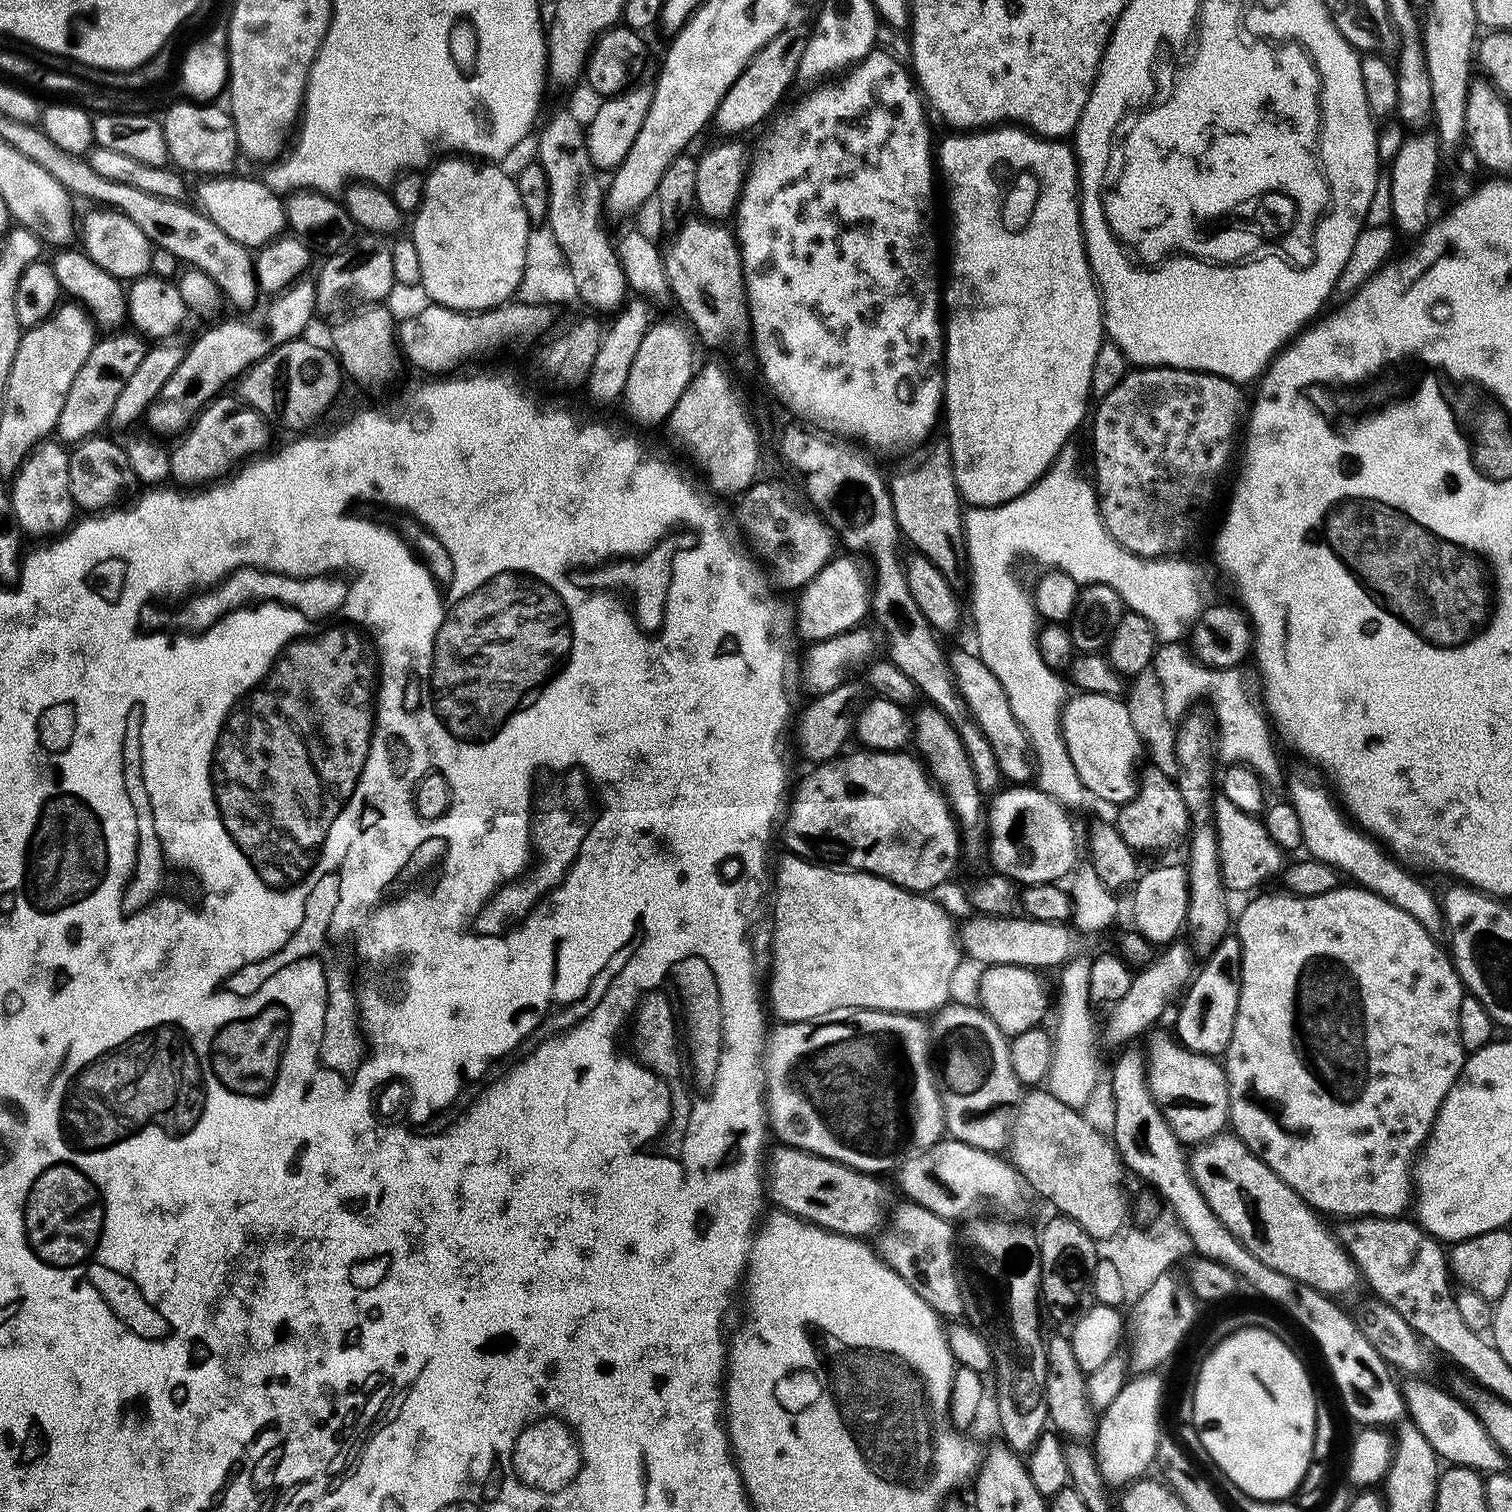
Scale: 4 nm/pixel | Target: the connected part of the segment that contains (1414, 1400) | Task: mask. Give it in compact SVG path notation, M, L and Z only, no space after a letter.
M1410 1378L1406 1381L1402 1391L1409 1421L1422 1431L1422 1436L1430 1443L1439 1459L1455 1467L1471 1467L1482 1474L1507 1469L1507 1457L1501 1454L1500 1448L1486 1434L1485 1427L1469 1405L1467 1407L1450 1393L1426 1382L1427 1379Z

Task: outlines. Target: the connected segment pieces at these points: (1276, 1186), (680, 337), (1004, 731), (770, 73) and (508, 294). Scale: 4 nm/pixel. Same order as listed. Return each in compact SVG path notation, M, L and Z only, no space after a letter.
M1221 1134L1215 1136L1213 1140L1207 1140L1205 1144L1197 1144L1190 1152L1190 1167L1192 1177L1210 1210L1218 1214L1218 1218L1234 1234L1234 1238L1258 1262L1270 1266L1270 1270L1278 1270L1278 1274L1286 1274L1286 1278L1294 1278L1306 1286L1314 1286L1314 1290L1325 1292L1327 1296L1340 1298L1343 1292L1352 1292L1356 1288L1356 1283L1361 1283L1360 1273L1356 1271L1356 1264L1349 1258L1348 1252L1335 1235L1323 1224L1321 1217L1307 1204L1301 1196L1266 1162L1262 1162L1255 1154L1235 1134Z
M653 319L638 346L630 374L626 377L622 405L624 404L630 419L637 420L640 424L663 425L667 421L678 398L682 398L698 371L696 348L698 349L697 341L683 319Z
M956 652L950 656L951 679L955 691L960 692L966 702L972 721L986 736L990 750L994 750L994 758L998 758L1001 777L1016 786L1024 786L1033 779L1034 757L1032 743L1022 730L1018 718L1014 718L1014 710L1010 710L1010 698L1006 698L1006 690L1002 690L1002 682L990 674L990 670L980 661L979 655L968 652Z
M789 26L774 34L774 38L770 38L770 42L766 42L766 46L762 46L762 50L754 54L742 74L738 74L734 86L726 90L714 117L714 128L724 132L720 134L744 134L740 132L755 124L763 125L777 111L776 106L787 94L788 87L797 83L796 71L802 62L802 50L806 50L809 29L796 27Z
M453 156L454 158L446 158L439 162L439 160L428 170L430 171L424 176L423 198L420 199L420 205L413 213L410 228L412 224L412 231L410 237L416 252L418 254L418 261L420 265L420 282L419 284L425 290L431 303L446 306L448 309L458 309L460 312L484 311L488 308L495 308L500 304L507 303L510 299L515 297L517 290L523 280L525 260L526 260L526 246L528 244L528 236L532 227L529 216L526 214L519 189L515 179L510 177L500 169L499 165L492 162L483 162L480 160L473 160L465 156Z

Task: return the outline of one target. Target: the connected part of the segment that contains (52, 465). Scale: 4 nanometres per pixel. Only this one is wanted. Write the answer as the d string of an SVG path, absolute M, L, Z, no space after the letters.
M41 441L13 475L14 482L10 484L12 509L16 524L27 537L34 536L37 540L55 537L67 531L75 519L76 507L70 494L68 453L59 441Z

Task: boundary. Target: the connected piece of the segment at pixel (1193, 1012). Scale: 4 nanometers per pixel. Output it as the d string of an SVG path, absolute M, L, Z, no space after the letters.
M1229 934L1220 940L1215 950L1207 955L1204 966L1193 975L1176 1016L1174 1035L1184 1047L1203 1056L1219 1057L1228 1051L1234 1034L1234 1020L1238 1014L1240 997L1240 939Z

